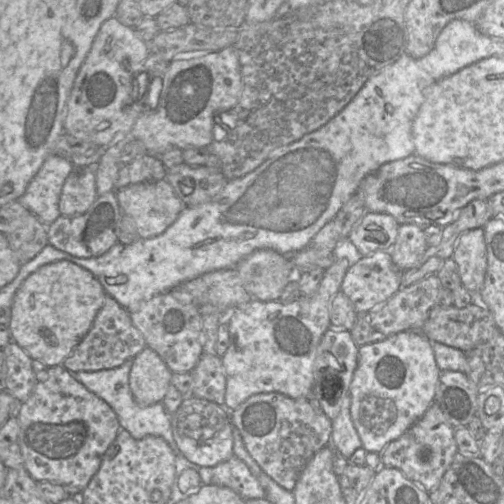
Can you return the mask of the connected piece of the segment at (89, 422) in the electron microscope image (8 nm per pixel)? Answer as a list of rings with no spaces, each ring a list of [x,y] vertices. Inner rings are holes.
[[[63,365],[48,367],[48,378],[38,381],[31,395],[19,404],[15,415],[19,424],[18,442],[24,468],[35,481],[50,481],[65,487],[70,496],[79,496],[99,470],[103,456],[120,430],[111,406],[77,381]]]

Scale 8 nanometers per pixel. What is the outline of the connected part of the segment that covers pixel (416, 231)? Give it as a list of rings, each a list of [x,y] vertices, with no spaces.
[[[414,224],[399,226],[396,241],[387,250],[398,269],[406,271],[422,258],[428,248],[424,228]]]

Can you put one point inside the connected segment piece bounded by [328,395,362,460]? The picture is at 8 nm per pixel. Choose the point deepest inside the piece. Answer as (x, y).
(344, 438)

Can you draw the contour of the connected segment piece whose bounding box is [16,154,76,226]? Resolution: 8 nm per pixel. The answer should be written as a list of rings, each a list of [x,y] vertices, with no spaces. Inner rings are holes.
[[[50,154],[28,184],[24,195],[19,197],[16,201],[36,215],[44,225],[49,226],[61,215],[59,200],[62,188],[66,178],[74,170],[76,170],[76,168],[69,160],[59,155]]]

